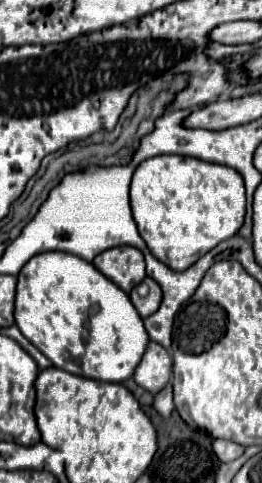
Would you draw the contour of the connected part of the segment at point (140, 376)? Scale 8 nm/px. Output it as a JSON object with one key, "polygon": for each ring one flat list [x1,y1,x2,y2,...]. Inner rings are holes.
{"polygon":[[149,342,141,362,137,364,137,368,133,372,133,380,141,388,155,394,157,390,161,390,169,382,171,366,173,366,173,360,171,360,169,352,161,344]]}

